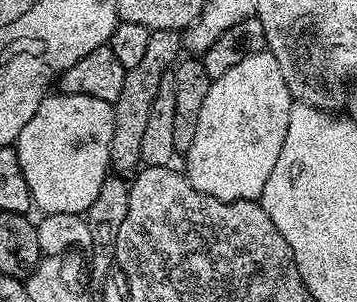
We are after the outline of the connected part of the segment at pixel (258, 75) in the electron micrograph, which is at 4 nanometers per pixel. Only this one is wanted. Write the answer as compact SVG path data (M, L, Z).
M269 49L244 57L233 69L228 69L224 77L213 80L200 108L200 121L196 121L196 138L185 151L184 174L200 193L231 203L237 199L261 200L264 185L272 177L272 169L284 149L284 137L288 137L288 117L292 96L280 73L280 61Z

